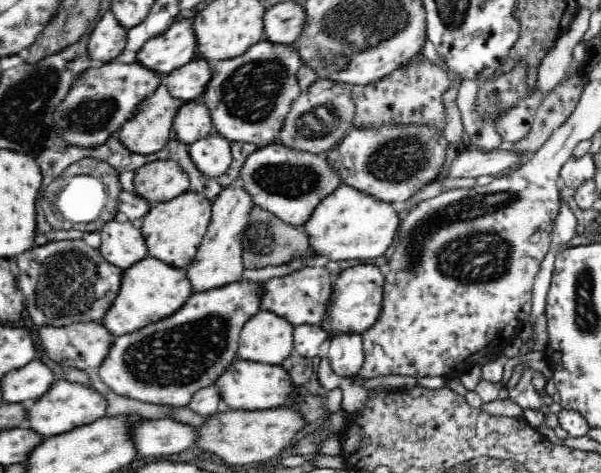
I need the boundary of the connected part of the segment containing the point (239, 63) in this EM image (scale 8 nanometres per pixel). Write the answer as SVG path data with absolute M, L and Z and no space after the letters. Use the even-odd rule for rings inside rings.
M268 39L252 45L238 57L213 63L212 80L201 100L210 109L216 131L230 142L258 147L280 143L280 131L292 102L304 92L296 76L302 64L298 47Z

